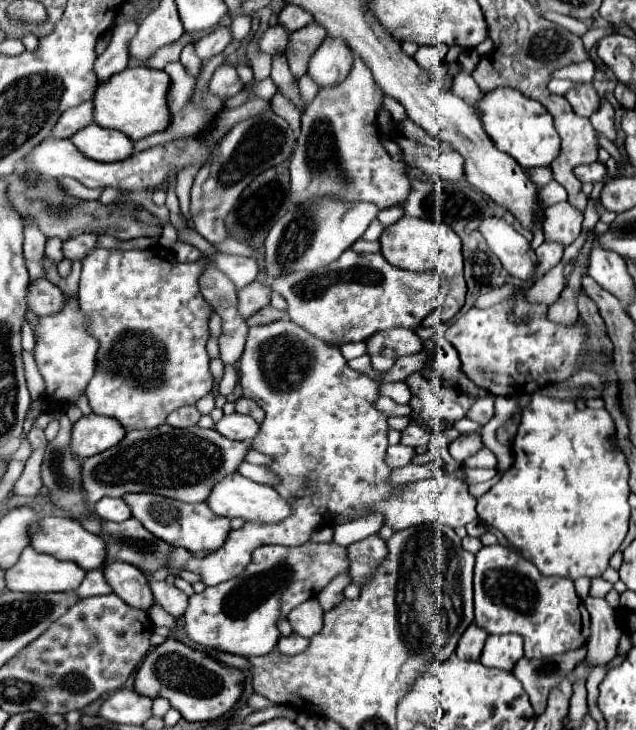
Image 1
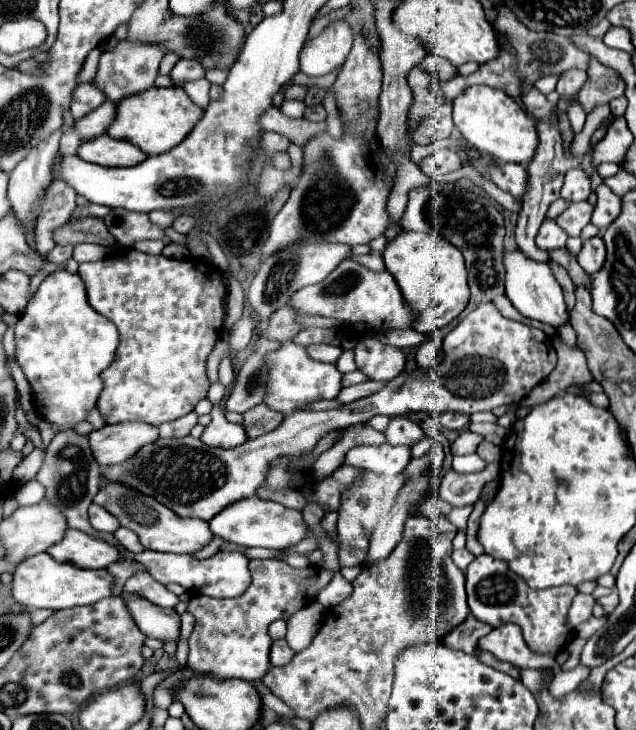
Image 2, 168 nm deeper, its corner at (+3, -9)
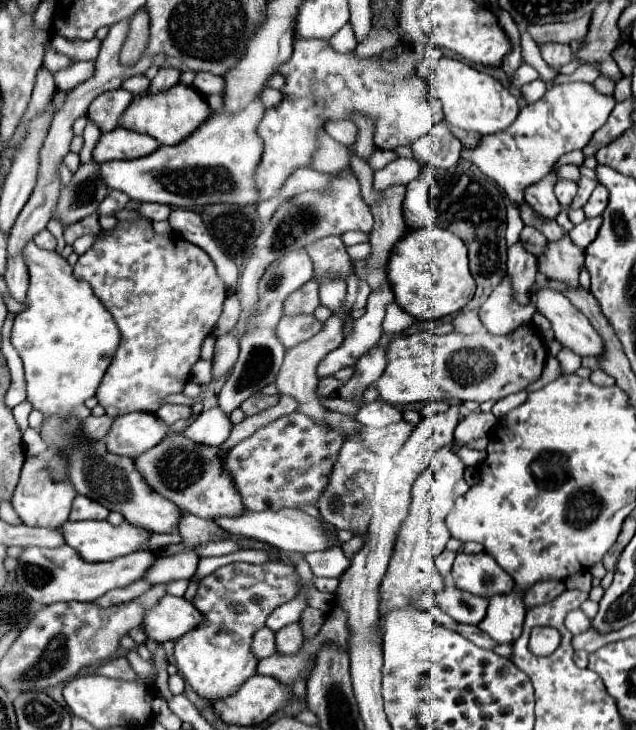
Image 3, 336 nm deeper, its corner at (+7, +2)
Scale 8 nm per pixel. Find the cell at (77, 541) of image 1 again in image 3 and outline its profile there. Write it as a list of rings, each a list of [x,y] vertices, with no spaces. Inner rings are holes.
[[[99,520],[65,522],[61,526],[61,530],[65,536],[65,542],[71,548],[75,548],[83,560],[89,560],[89,562],[109,562],[113,558],[133,554],[133,552],[141,550],[147,544],[147,540],[151,538],[151,532],[145,532],[145,528],[135,528],[135,524],[129,524],[129,522],[113,526],[107,520],[103,520],[103,522],[99,522]]]

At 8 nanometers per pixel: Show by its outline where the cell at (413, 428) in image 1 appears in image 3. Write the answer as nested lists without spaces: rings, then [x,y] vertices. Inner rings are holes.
[[[377,398],[371,404],[361,404],[359,412],[355,414],[355,420],[369,428],[383,428],[383,426],[403,420],[403,416],[397,406],[391,406],[389,402],[383,402]]]

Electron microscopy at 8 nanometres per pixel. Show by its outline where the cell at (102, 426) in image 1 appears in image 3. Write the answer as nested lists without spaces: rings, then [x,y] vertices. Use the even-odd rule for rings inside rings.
[[[131,412],[117,416],[107,438],[107,450],[119,456],[137,458],[145,450],[157,446],[169,434],[169,426],[151,412]]]

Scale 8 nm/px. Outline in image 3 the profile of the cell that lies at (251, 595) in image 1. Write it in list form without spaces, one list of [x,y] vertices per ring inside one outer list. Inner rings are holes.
[[[283,562],[229,564],[199,582],[193,604],[203,614],[203,624],[181,636],[175,644],[175,664],[179,674],[197,696],[215,704],[235,694],[241,684],[255,674],[257,658],[251,654],[251,640],[265,626],[267,616],[281,604],[297,596],[301,578]]]

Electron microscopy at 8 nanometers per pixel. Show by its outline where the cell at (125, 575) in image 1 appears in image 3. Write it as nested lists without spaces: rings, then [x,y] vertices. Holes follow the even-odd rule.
[[[169,594],[157,606],[147,610],[143,618],[145,632],[155,642],[179,640],[181,636],[197,628],[201,620],[203,620],[201,612],[191,602]]]

